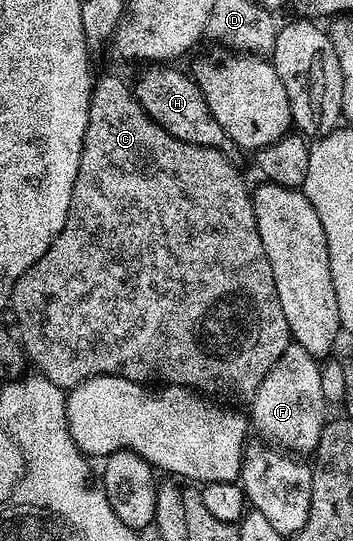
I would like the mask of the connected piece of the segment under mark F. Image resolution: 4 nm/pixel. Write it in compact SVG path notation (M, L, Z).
M293 343L280 355L280 359L276 359L258 390L252 394L251 401L254 402L250 405L249 416L253 428L254 425L258 428L257 436L261 440L295 455L313 454L328 420L328 402L320 387L321 370L319 358L308 355L304 347Z

